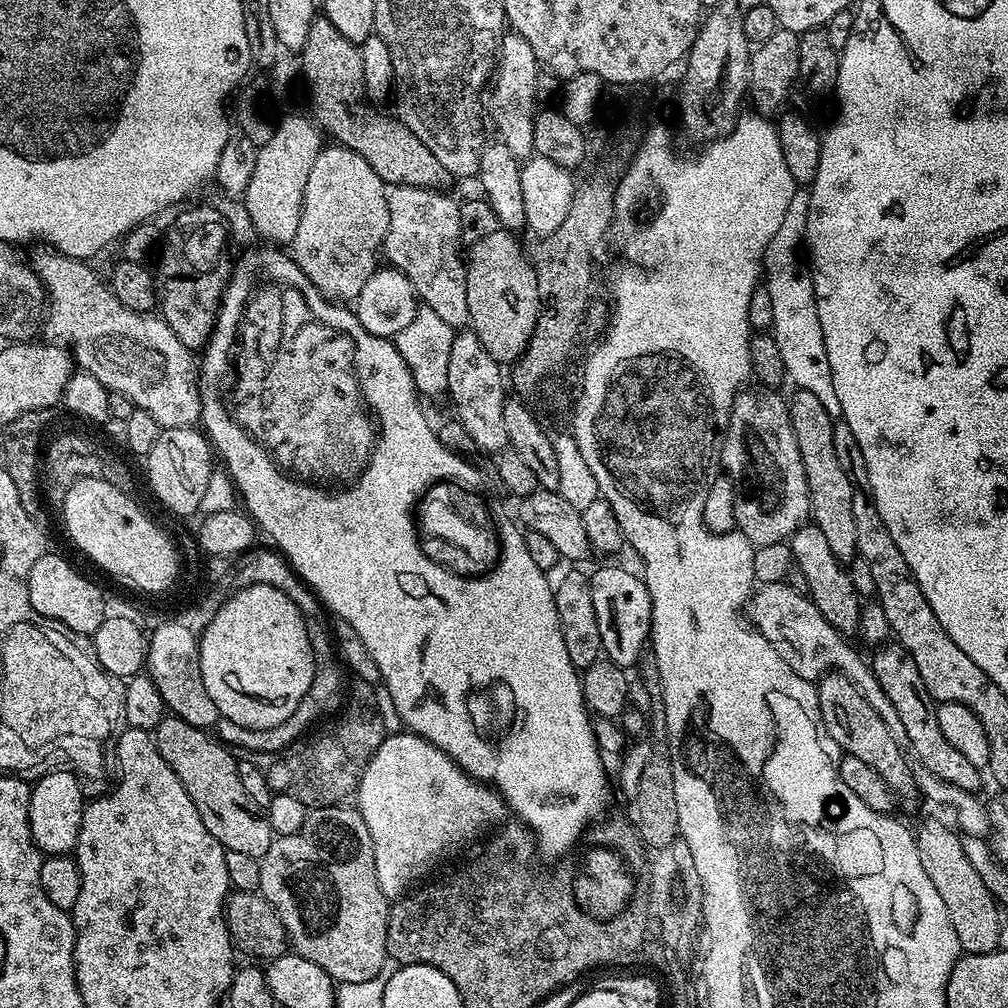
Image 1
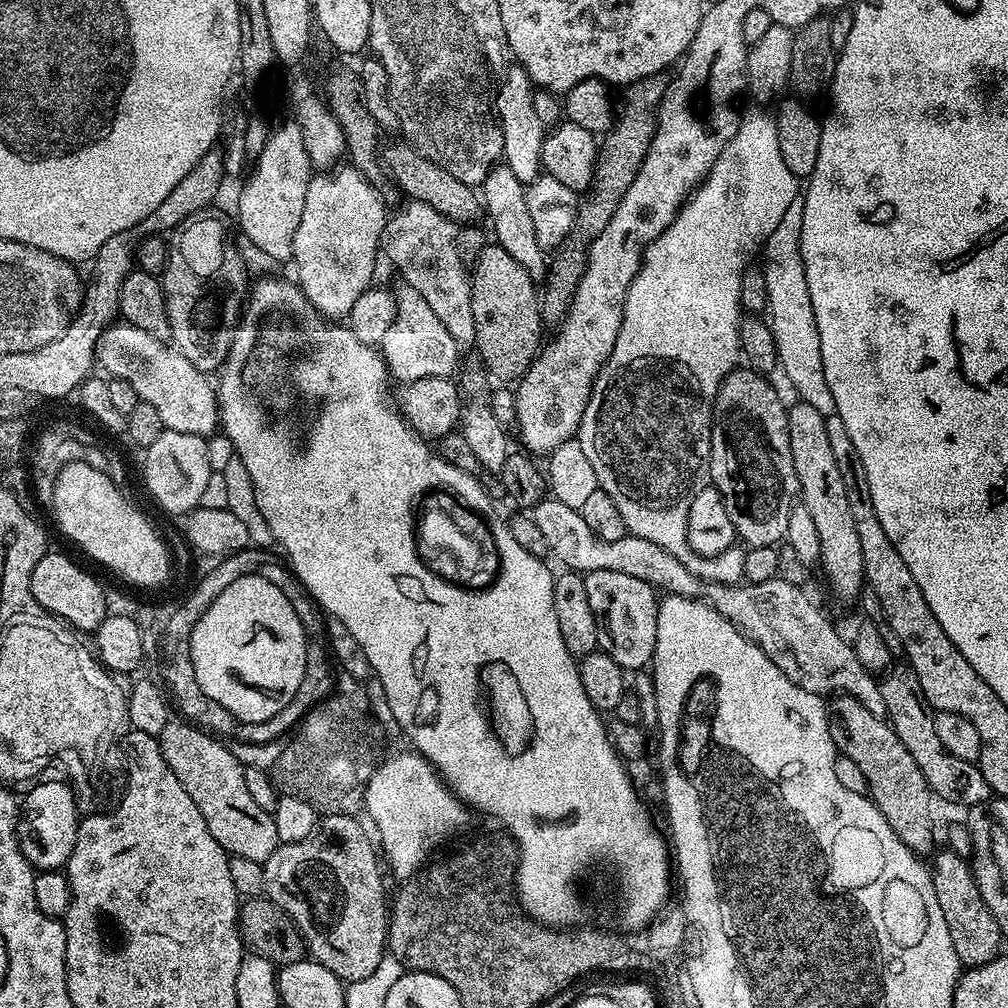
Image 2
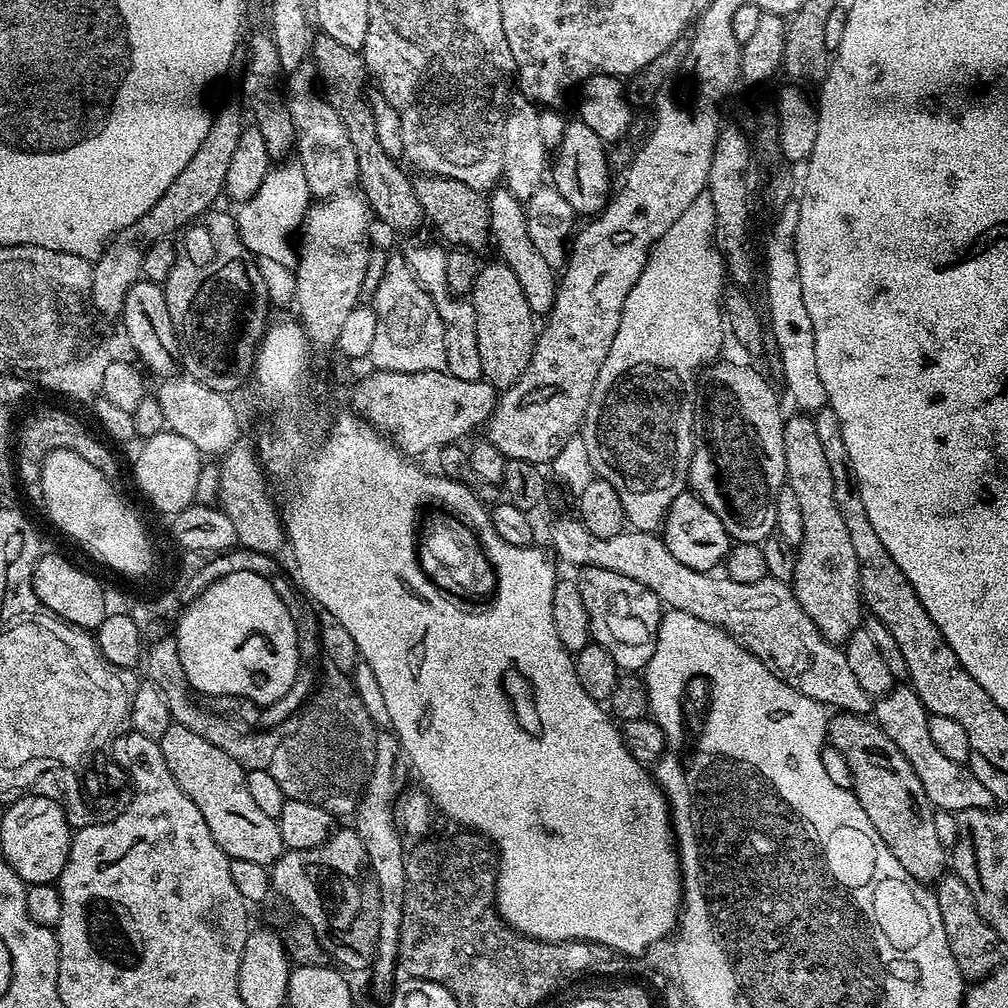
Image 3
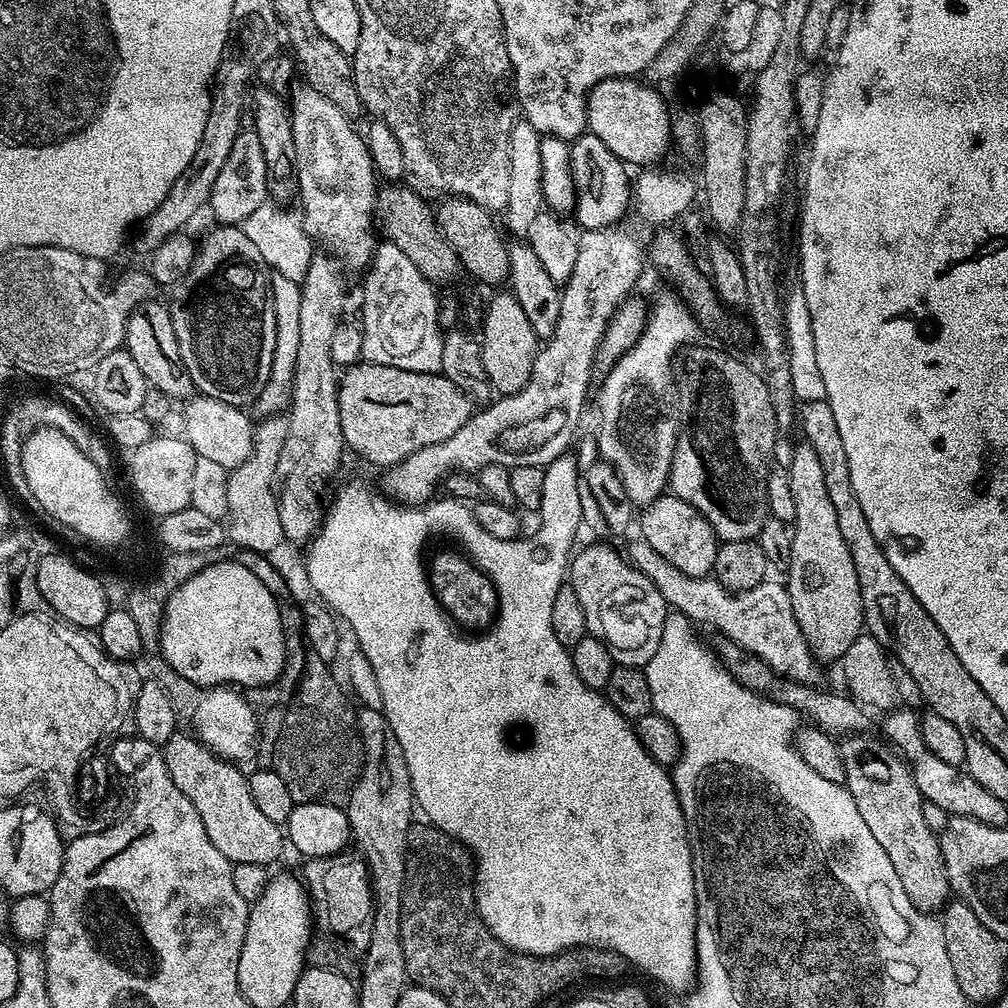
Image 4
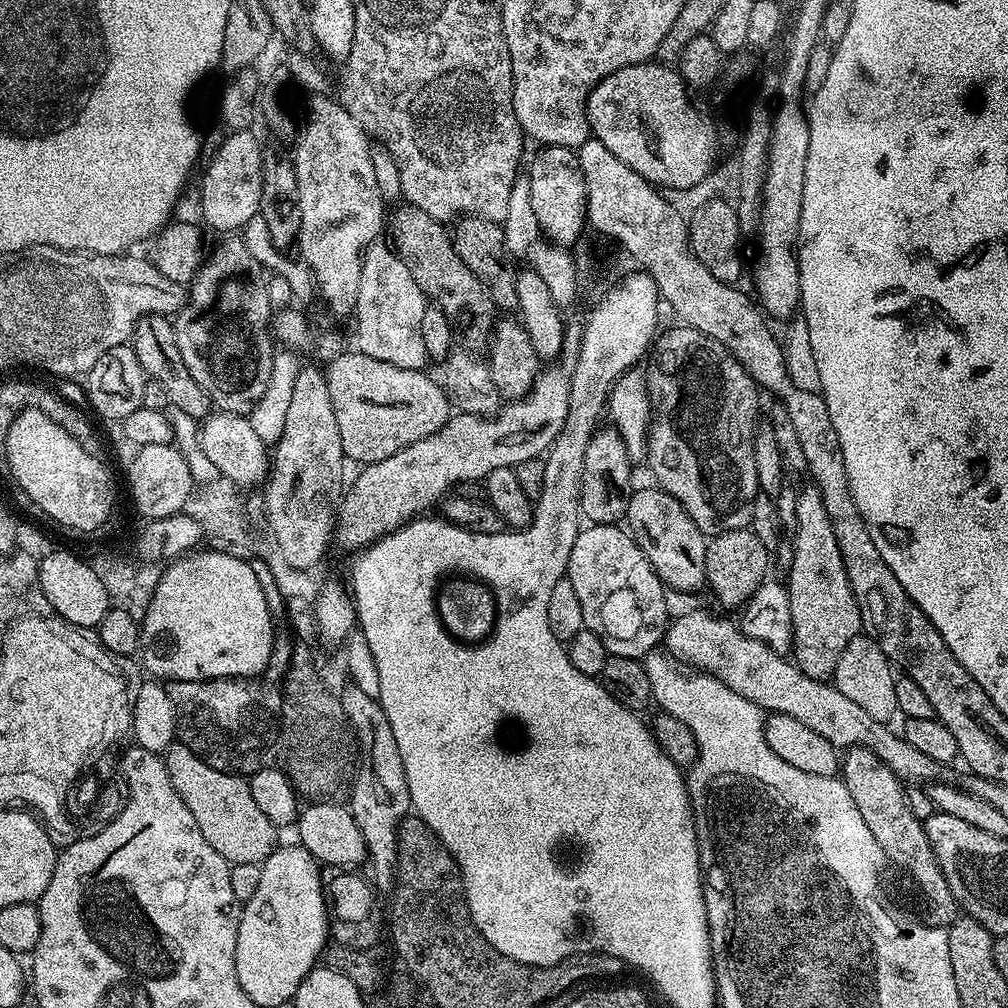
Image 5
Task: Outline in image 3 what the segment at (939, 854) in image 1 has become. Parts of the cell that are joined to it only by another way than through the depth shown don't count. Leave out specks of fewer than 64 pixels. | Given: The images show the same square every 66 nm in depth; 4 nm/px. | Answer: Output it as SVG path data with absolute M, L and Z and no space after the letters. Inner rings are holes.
M945 874L935 881L934 891L938 910L942 910L942 926L946 926L946 942L950 942L950 954L954 954L954 962L958 962L958 970L965 981L979 982L994 971L1000 963L1002 941L998 934L978 914L978 906L974 902L974 894L970 894L970 886L962 882L955 874Z

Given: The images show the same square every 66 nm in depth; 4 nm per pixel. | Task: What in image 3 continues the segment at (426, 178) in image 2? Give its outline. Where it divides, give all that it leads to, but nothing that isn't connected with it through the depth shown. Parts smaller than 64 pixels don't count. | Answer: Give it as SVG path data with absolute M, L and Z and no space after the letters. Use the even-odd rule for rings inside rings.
M420 174L414 180L414 194L418 194L418 202L424 211L425 221L433 224L450 243L456 244L460 250L481 250L489 247L492 231L490 230L490 210L488 196L474 190L462 182Z

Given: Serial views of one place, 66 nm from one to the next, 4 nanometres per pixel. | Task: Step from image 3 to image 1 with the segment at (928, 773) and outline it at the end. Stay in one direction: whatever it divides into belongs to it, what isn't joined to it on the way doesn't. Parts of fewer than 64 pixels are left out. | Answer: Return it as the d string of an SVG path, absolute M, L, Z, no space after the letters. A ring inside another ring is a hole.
M895 642L885 643L873 652L876 653L870 656L872 673L878 678L886 698L890 698L891 704L897 708L898 719L902 721L902 726L906 726L906 738L911 755L913 757L916 755L918 763L926 770L930 770L930 774L934 774L942 782L958 786L958 790L979 793L981 769L974 767L961 752L950 746L950 742L946 742L942 729L938 726L936 704L926 690L926 682L922 682L922 674L918 674L914 658L909 656L901 644Z

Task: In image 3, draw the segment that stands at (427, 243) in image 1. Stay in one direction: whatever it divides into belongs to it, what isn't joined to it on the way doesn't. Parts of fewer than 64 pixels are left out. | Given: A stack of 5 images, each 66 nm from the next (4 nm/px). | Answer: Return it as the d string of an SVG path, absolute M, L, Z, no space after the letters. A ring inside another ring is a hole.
M416 244L409 252L406 259L410 270L416 275L416 280L428 291L430 298L436 303L438 314L444 323L446 334L446 370L454 378L465 382L474 382L483 377L482 358L478 354L478 322L474 314L471 299L453 296L448 288L449 253L443 252L436 244Z

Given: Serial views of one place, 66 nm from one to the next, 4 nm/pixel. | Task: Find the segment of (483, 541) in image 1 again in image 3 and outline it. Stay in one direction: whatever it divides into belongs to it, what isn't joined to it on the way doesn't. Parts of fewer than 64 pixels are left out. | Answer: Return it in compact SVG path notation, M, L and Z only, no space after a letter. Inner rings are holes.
M443 510L433 511L428 521L423 521L418 532L416 558L420 568L448 596L465 602L484 602L496 591L496 571L488 561L484 548L478 542L474 530L457 516Z

